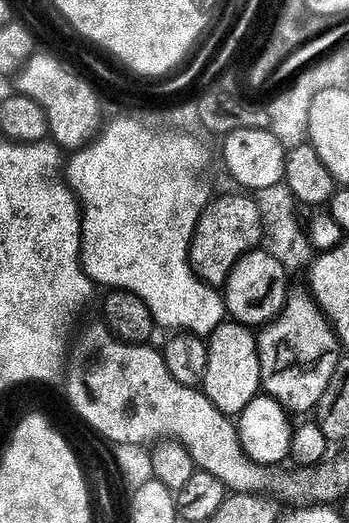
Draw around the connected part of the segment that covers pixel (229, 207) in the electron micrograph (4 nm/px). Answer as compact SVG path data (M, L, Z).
M242 195L246 197L220 197L211 202L209 204L208 210L202 215L202 219L198 227L196 228L196 234L194 235L194 239L192 240L192 269L193 271L200 276L201 281L204 282L205 285L211 285L213 287L224 287L227 281L230 279L231 272L234 271L235 264L238 263L243 256L246 256L248 252L257 248L265 240L265 232L264 232L264 215L263 212L259 209L259 203L257 198L252 195Z

